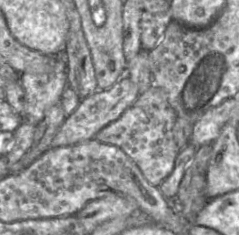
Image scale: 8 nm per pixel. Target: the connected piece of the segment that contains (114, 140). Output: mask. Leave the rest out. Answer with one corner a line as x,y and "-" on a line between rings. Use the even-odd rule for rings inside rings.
151,86
139,94
118,119
98,131
94,138
122,149
135,162
145,179
159,187
172,172
180,150
172,131
176,118
177,114
169,104
166,93
159,87

